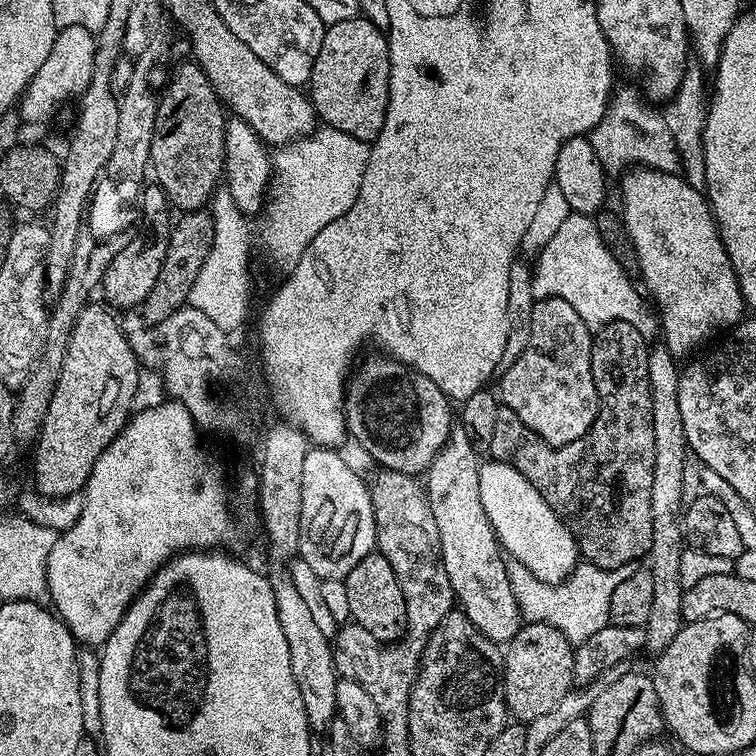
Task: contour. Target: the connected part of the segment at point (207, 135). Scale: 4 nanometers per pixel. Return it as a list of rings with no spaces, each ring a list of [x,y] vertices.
[[[180,62],[173,68],[176,69],[171,69],[159,93],[157,121],[150,142],[150,168],[156,171],[155,183],[164,191],[169,205],[186,213],[203,209],[225,179],[226,108],[199,64]]]

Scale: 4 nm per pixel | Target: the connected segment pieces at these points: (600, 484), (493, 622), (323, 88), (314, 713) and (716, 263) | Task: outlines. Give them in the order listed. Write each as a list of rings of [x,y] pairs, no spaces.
[[[614,321],[595,329],[592,337],[590,370],[600,399],[600,408],[592,428],[569,444],[555,448],[534,434],[514,414],[501,407],[494,414],[494,435],[490,438],[487,455],[493,461],[514,466],[542,494],[542,498],[564,521],[576,538],[578,552],[585,561],[602,568],[616,568],[647,557],[652,547],[652,483],[654,482],[654,418],[652,395],[648,381],[648,349],[650,344],[629,322]]]
[[[453,427],[426,473],[428,505],[438,525],[440,553],[455,603],[486,638],[507,642],[522,627],[522,615],[511,589],[509,565],[504,565],[505,557],[496,532],[490,526],[490,518],[486,518],[486,510],[482,510],[482,498],[478,494],[481,461],[476,456],[477,449],[466,438],[466,430]]]
[[[359,14],[344,22],[327,25],[322,50],[318,50],[318,58],[314,58],[310,81],[310,99],[317,117],[325,125],[359,140],[375,140],[386,118],[391,69],[385,29],[374,26],[374,22]]]
[[[288,574],[273,575],[271,582],[274,602],[278,606],[278,622],[282,622],[282,634],[286,634],[286,646],[290,646],[290,670],[294,670],[294,682],[298,682],[298,690],[302,690],[302,706],[306,706],[308,727],[316,734],[327,733],[333,727],[332,719],[335,721],[338,716],[334,698],[338,673],[332,657],[332,640],[323,635],[314,623],[309,607]]]
[[[636,166],[625,171],[618,181],[620,200],[624,203],[622,219],[637,250],[640,276],[648,287],[647,295],[654,301],[662,321],[662,343],[677,358],[691,357],[691,352],[699,344],[706,343],[715,332],[723,333],[731,329],[746,316],[744,296],[740,292],[734,266],[724,249],[716,218],[712,215],[705,193],[675,172],[659,172],[655,168]]]

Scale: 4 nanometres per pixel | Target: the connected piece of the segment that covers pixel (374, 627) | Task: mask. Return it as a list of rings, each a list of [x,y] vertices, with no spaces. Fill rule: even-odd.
[[[374,550],[362,562],[350,570],[350,574],[343,579],[346,594],[350,601],[352,620],[366,634],[374,634],[382,642],[396,642],[404,631],[409,631],[410,621],[406,610],[406,598],[402,594],[402,586],[396,577],[396,568],[379,550]]]

